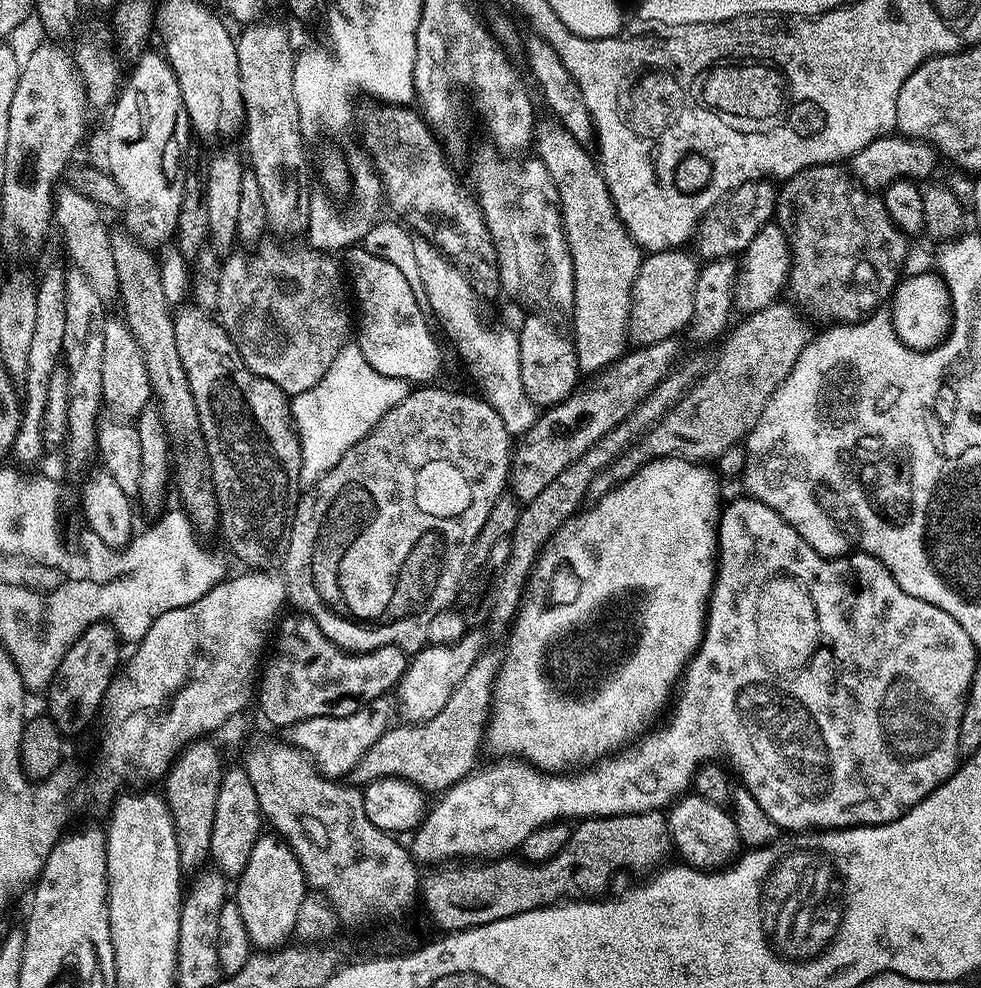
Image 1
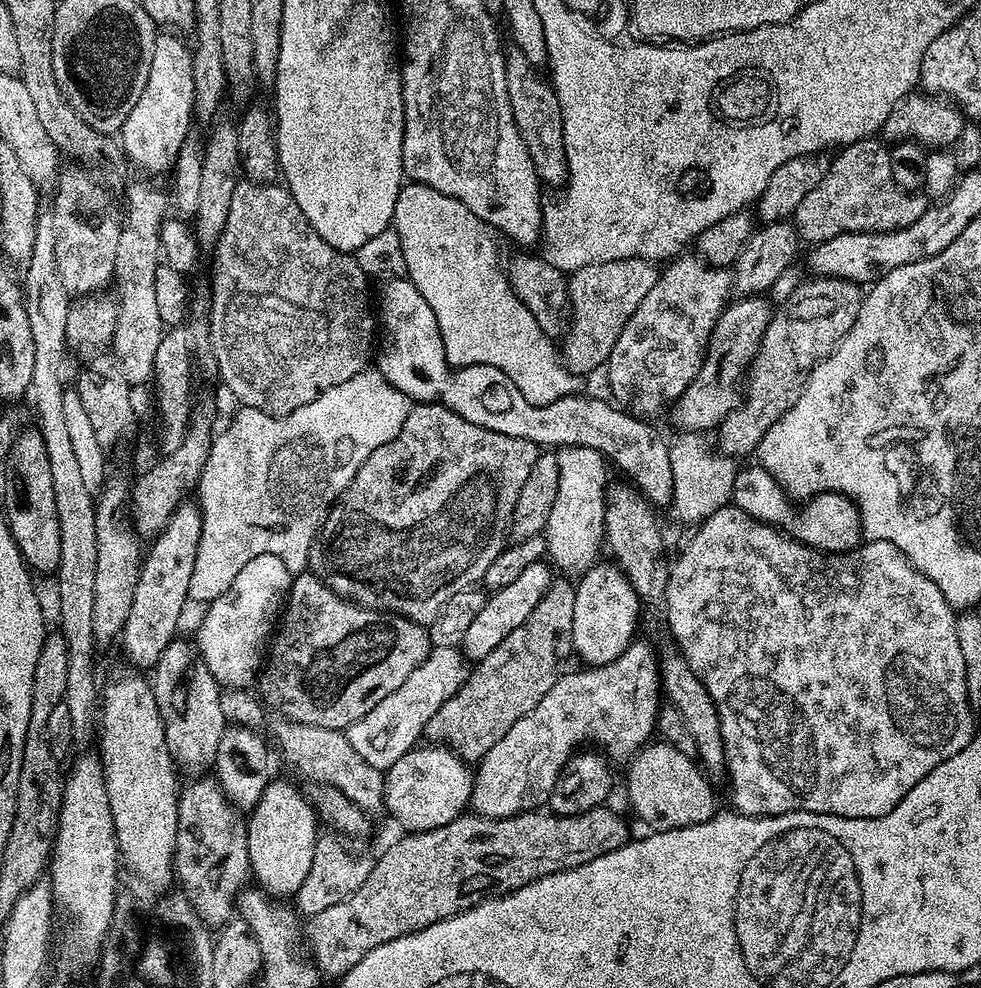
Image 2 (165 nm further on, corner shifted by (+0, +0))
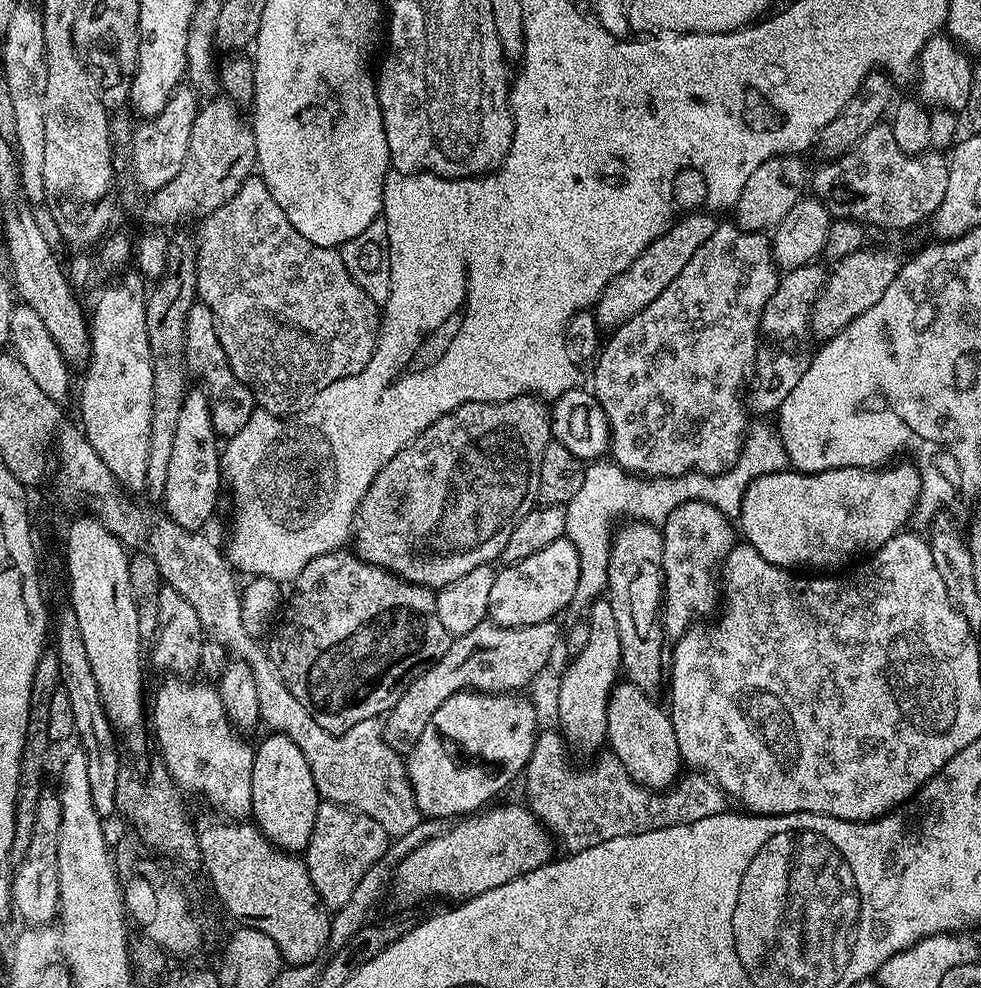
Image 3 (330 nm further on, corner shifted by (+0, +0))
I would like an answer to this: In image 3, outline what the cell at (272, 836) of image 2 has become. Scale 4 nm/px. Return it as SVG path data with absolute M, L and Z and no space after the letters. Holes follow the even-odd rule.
M268 734L260 745L255 745L250 816L269 844L289 854L303 853L310 842L321 803L321 794L314 786L314 774L310 774L302 750L298 750L290 738Z

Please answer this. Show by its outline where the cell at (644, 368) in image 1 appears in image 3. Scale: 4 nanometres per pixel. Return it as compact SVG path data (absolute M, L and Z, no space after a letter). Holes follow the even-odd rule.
M813 262L785 271L770 302L766 302L766 310L760 319L762 347L754 365L756 392L749 391L746 396L747 407L753 413L779 413L782 402L786 402L786 394L790 394L790 390L796 388L802 374L810 370L808 340L810 341L812 326L812 307L820 297L826 279L826 272L818 265L819 263Z

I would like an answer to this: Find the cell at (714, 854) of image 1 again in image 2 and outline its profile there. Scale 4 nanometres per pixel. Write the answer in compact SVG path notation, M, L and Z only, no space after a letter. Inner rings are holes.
M649 742L632 757L628 768L628 800L636 811L640 820L649 824L649 829L657 832L669 832L675 828L694 826L712 819L718 811L716 796L712 793L713 781L702 771L701 765L695 759L681 751L675 746L665 742Z

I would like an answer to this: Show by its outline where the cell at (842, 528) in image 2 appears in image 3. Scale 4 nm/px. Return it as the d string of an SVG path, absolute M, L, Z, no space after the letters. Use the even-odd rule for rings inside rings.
M900 463L875 470L835 468L806 473L785 470L758 478L742 498L739 531L740 528L744 531L743 539L766 562L779 568L847 569L857 558L886 546L907 525L904 523L913 519L920 500L920 472L915 463Z

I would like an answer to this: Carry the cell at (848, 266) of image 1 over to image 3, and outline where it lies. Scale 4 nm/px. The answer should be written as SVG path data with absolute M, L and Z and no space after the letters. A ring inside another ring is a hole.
M888 122L875 124L852 149L824 166L814 172L815 195L828 205L833 217L858 220L865 226L877 224L880 228L912 228L933 216L946 198L947 159L936 150L929 150L919 156L907 156L898 150L898 142L894 142L892 126Z

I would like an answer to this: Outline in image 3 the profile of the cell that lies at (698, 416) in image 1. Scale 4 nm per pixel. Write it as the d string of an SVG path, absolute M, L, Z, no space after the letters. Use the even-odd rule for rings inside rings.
M865 246L860 251L835 261L833 268L836 269L825 279L824 289L812 307L811 335L815 339L817 336L817 341L820 342L829 340L850 326L858 314L866 314L866 310L870 310L870 306L874 306L874 302L886 294L886 286L890 286L890 282L894 282L900 273L901 263L902 257L894 249L871 246Z

